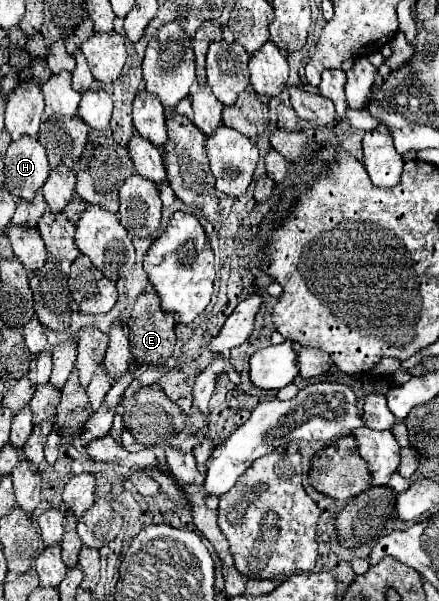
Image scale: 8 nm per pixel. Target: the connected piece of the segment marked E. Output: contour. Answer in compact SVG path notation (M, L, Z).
M147 286L145 292L137 298L127 326L129 326L131 354L135 360L139 360L141 364L145 364L145 362L161 364L171 356L171 352L175 348L175 332L173 332L175 318L171 316L171 312L163 312L163 308L159 304L159 294L155 292L155 288Z

